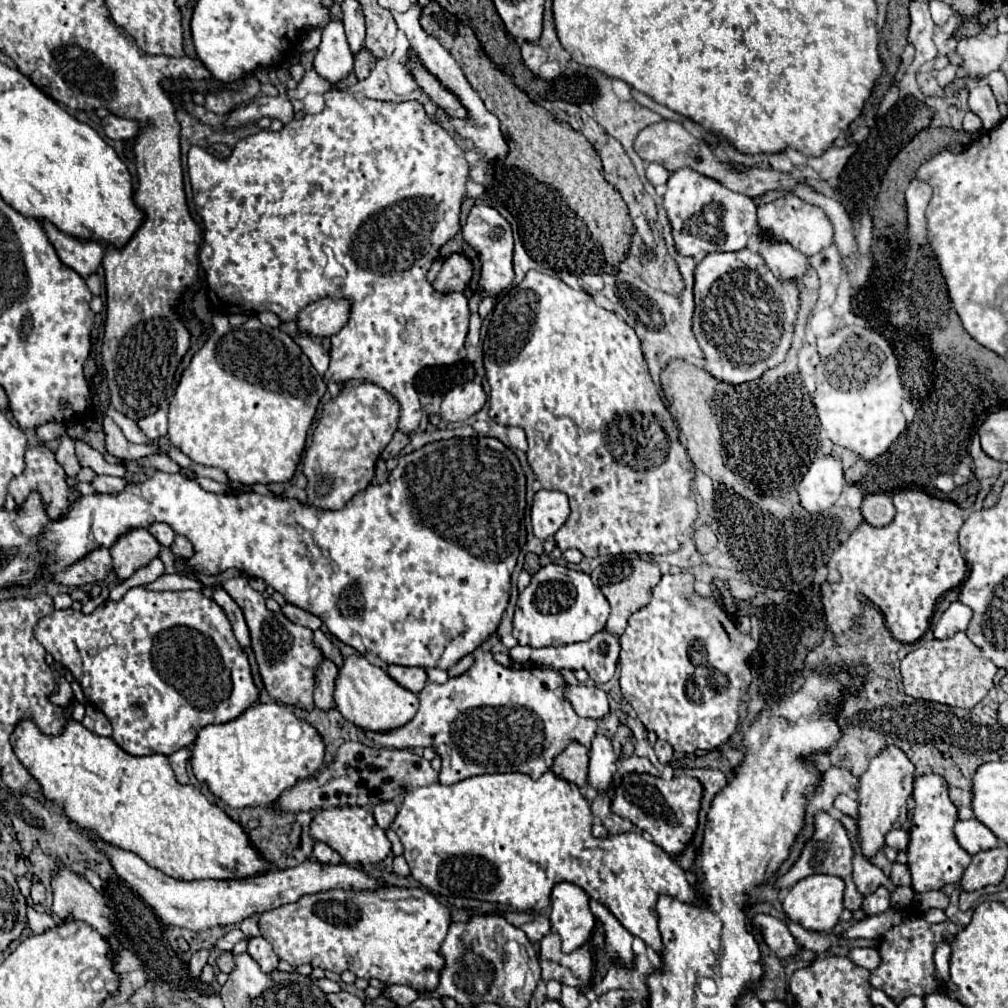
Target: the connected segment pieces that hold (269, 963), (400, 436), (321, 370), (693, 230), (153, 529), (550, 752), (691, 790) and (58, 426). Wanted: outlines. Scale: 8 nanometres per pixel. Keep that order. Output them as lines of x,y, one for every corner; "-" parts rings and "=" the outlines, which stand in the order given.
252,937
248,939
248,953
250,957
260,965
264,973
272,973
278,967
278,957
272,949
272,945
264,937
=
396,431
394,437
392,437
392,441
390,441
390,443
384,447
384,451
380,453
380,457
382,457
382,459
396,457
396,455
406,447
406,443
408,443
408,435
402,433
402,431
=
297,333
293,339
300,346
304,354
310,359
310,362
316,371
320,375
323,375
329,366
329,351
324,349
321,344
309,339
308,336
=
692,169
674,171
666,187
664,209
672,225
672,239
678,255
698,257
702,253
740,251
746,247
750,235
756,235
756,205
750,197
734,193
=
152,523
150,527
148,527
148,531
158,539
158,543
160,545
164,545
164,547
170,547
172,545
172,541
174,541
174,531
172,531
172,527
170,525
166,525
166,523
=
492,653
478,657
470,671
460,677
448,679
444,685
426,683
426,687
418,693
420,709
412,721
404,727
388,731
388,733
366,733
380,745
394,749
410,749
410,747
430,747
442,759
442,769
438,773
438,781
442,785
452,785
462,779
484,775
484,773
526,773
532,779
540,779
542,773
550,771
552,761
560,755
572,741
590,749
592,737
596,737
598,723
594,719
582,719
574,713
570,701
564,697
566,681
556,669
510,669
502,667
492,659
=
626,775
616,785
612,811
624,819
630,819
638,829
652,835
652,841
662,847
670,857
678,857
694,839
698,829
698,813
704,787
696,777
674,777
664,781
652,775
=
50,421
50,423
46,423
46,425
40,425
40,427
36,429
36,437
38,437
40,443
54,441
54,439
58,439
58,437
64,435
64,433
66,433
66,427
64,427
62,423
54,423
54,421

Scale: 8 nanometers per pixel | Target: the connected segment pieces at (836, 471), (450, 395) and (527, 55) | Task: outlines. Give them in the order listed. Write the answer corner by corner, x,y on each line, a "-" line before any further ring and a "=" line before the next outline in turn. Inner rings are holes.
838,457
816,459
798,485
798,497
806,511
818,513
836,503
844,487
844,471
=
470,381
450,389
442,401
440,417
444,421
464,421
480,411
486,403
486,393
480,383
=
524,41
522,43
522,59
524,59
526,67
536,75
540,65
546,61
546,53
544,53
544,49
540,49
540,45
536,41

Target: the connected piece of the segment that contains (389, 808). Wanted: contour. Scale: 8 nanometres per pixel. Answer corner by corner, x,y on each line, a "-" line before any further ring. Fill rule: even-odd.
386,801
386,803
378,803
378,805
372,809
372,815
374,815
378,827
388,829
390,823
394,821
394,817
396,817
396,811
398,811
396,805
394,805
392,801

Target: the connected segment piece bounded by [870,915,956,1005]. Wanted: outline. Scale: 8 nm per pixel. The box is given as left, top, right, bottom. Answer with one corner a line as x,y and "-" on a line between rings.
914,915
910,921
900,923
898,927
892,927
888,931
888,937
884,937
884,951
880,951
882,963
878,969
870,975
870,985
874,989
882,989
896,1005
900,1005
906,997
918,995
926,997
936,989
934,979
934,951
940,943
952,941
956,935
956,925
946,919
946,923
932,925
922,915

